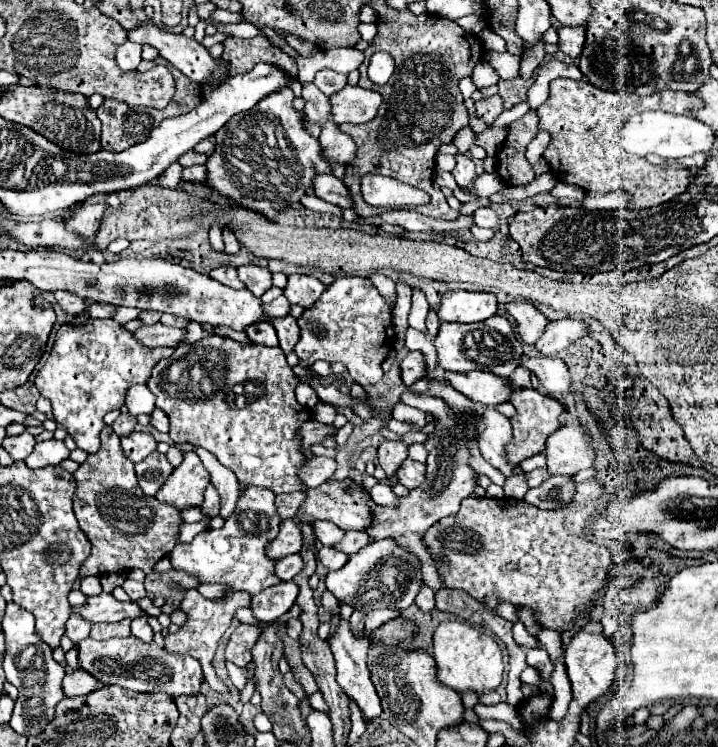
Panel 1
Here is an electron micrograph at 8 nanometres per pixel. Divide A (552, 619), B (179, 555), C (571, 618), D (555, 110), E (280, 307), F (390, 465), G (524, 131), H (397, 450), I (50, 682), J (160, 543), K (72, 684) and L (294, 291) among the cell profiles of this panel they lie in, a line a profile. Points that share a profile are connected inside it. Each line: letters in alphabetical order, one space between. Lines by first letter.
A C
B
D
E
F H
G
I
J
K
L

